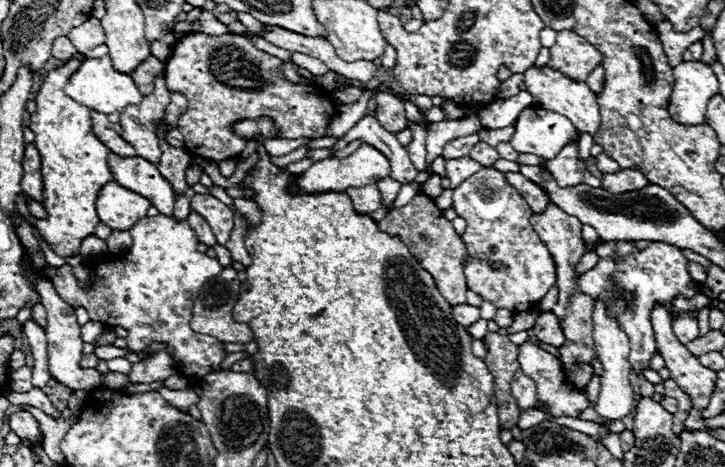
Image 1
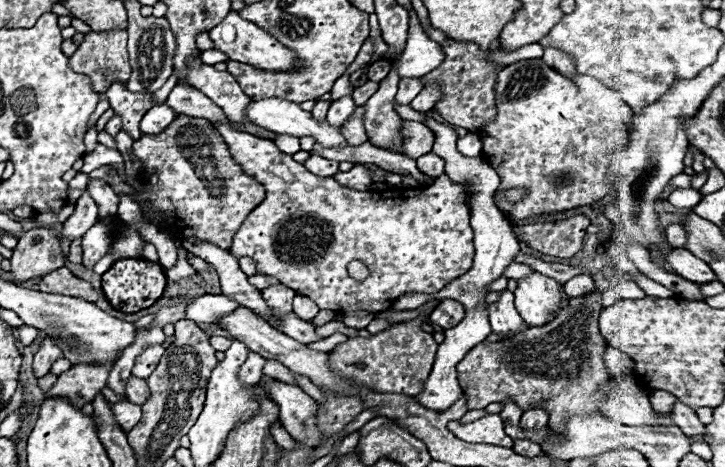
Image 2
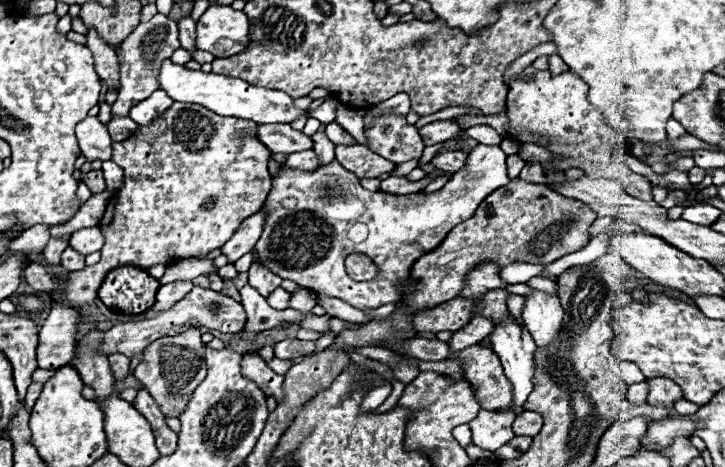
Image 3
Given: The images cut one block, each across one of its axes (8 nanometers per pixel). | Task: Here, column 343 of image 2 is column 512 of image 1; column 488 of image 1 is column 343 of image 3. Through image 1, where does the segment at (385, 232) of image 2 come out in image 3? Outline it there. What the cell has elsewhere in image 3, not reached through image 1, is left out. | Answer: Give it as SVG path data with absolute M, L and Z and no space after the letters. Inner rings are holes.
M486 144L472 150L466 168L456 172L444 188L426 196L418 192L408 196L370 192L338 160L314 172L280 166L262 210L266 212L266 226L254 252L264 268L284 280L294 280L312 292L344 300L360 310L380 308L402 298L414 260L422 252L438 248L454 224L472 218L478 204L508 182L506 154L500 146ZM352 252L368 254L378 264L380 272L374 280L354 282L346 274L344 260Z

